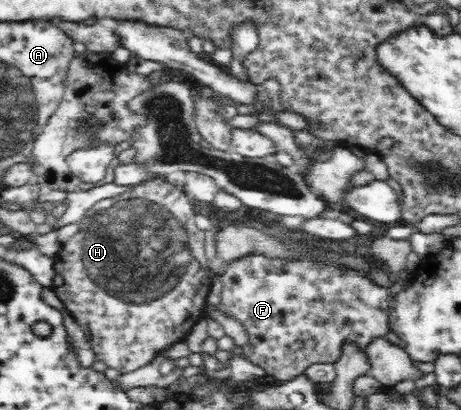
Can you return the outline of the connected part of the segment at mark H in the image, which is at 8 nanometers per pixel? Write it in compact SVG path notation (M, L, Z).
M153 177L140 184L131 186L126 192L119 192L115 197L106 197L97 201L90 207L79 221L79 232L74 234L67 242L61 245L53 259L53 277L50 289L57 294L65 308L69 310L73 320L87 334L91 349L95 351L95 360L103 361L107 368L117 369L120 374L126 374L149 365L155 357L167 351L167 349L183 341L192 325L196 325L203 317L206 309L207 294L212 284L212 272L209 270L207 257L205 256L204 231L196 226L197 204L186 195L185 187L172 184L165 178Z

